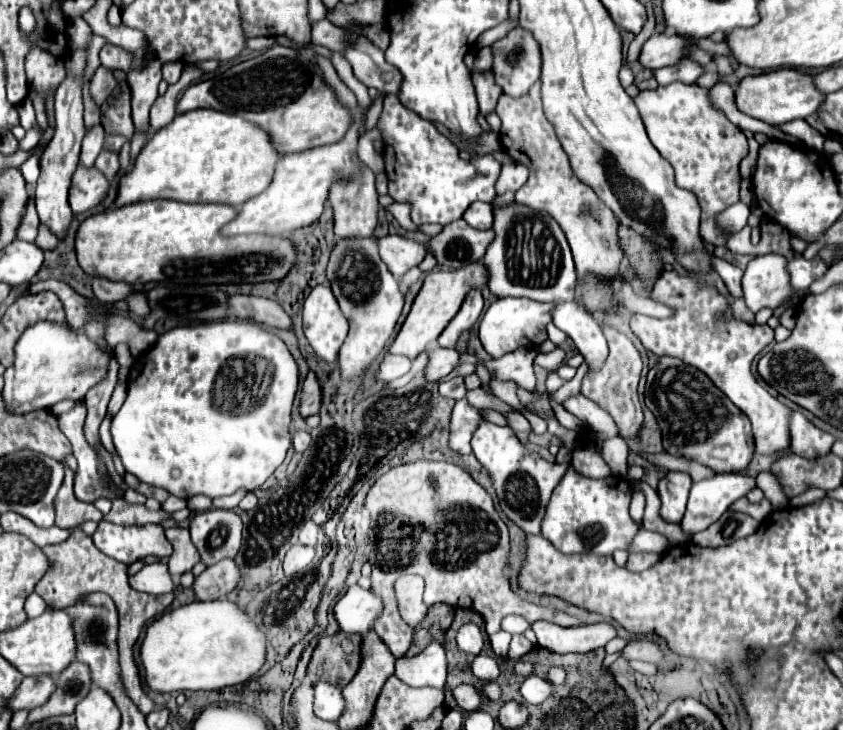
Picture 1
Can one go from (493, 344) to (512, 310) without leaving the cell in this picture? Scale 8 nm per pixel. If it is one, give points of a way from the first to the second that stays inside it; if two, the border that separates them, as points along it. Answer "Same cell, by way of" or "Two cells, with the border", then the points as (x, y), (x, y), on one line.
Same cell, by way of (504, 328)

